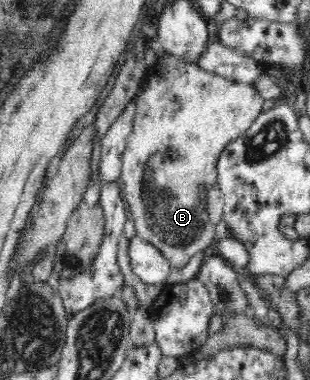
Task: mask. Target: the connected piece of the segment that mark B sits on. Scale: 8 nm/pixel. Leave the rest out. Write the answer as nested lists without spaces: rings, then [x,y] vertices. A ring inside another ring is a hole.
[[[184,61],[184,76],[158,76],[156,65],[147,70],[145,87],[134,98],[134,128],[122,156],[122,195],[132,214],[138,238],[157,247],[170,262],[181,269],[198,252],[209,252],[217,226],[223,217],[223,202],[217,188],[216,164],[230,142],[240,138],[262,113],[263,98],[253,85],[206,72],[198,63]]]

